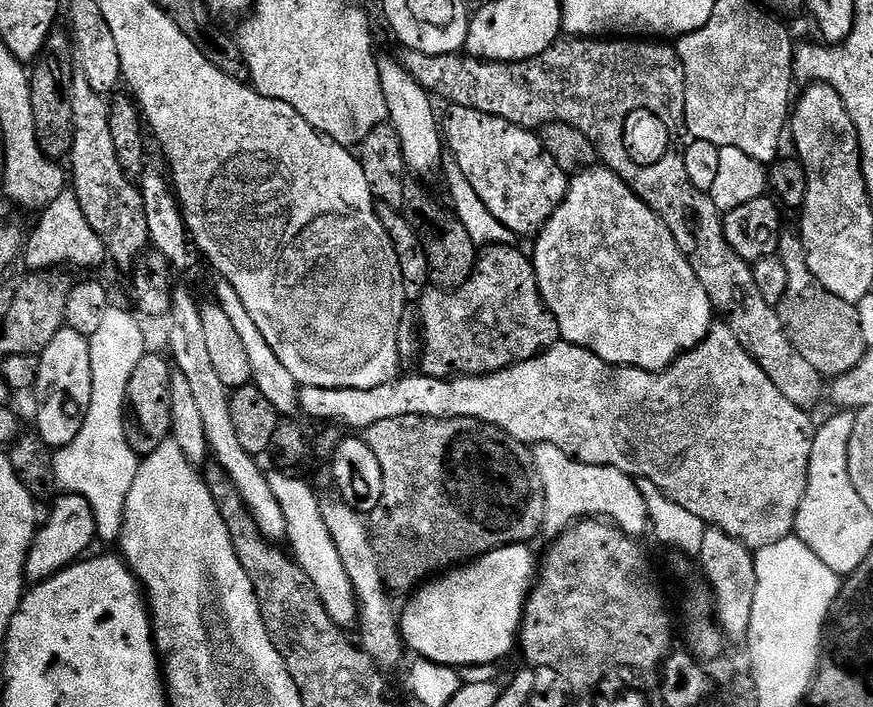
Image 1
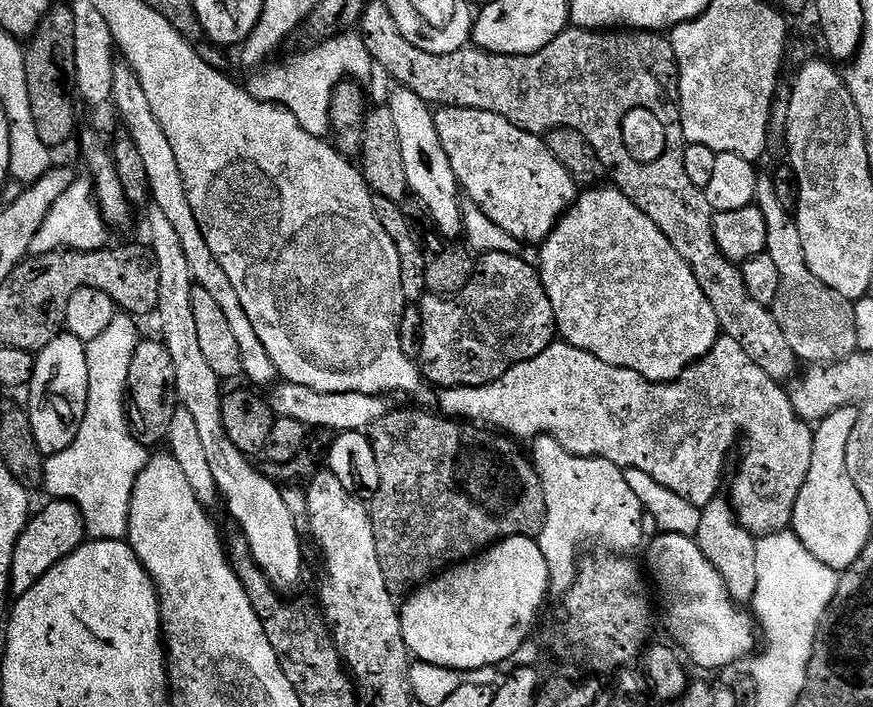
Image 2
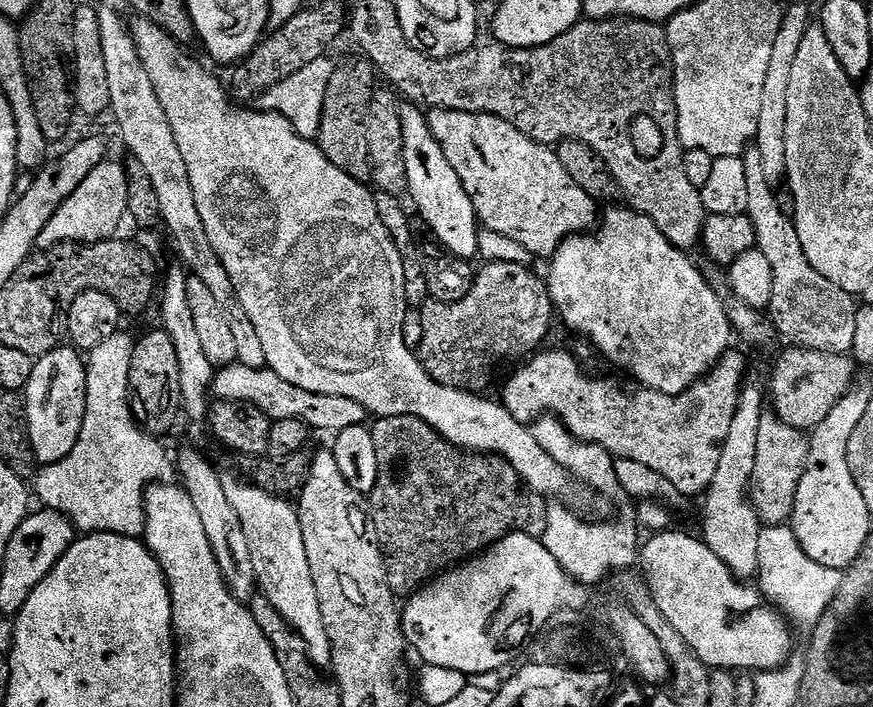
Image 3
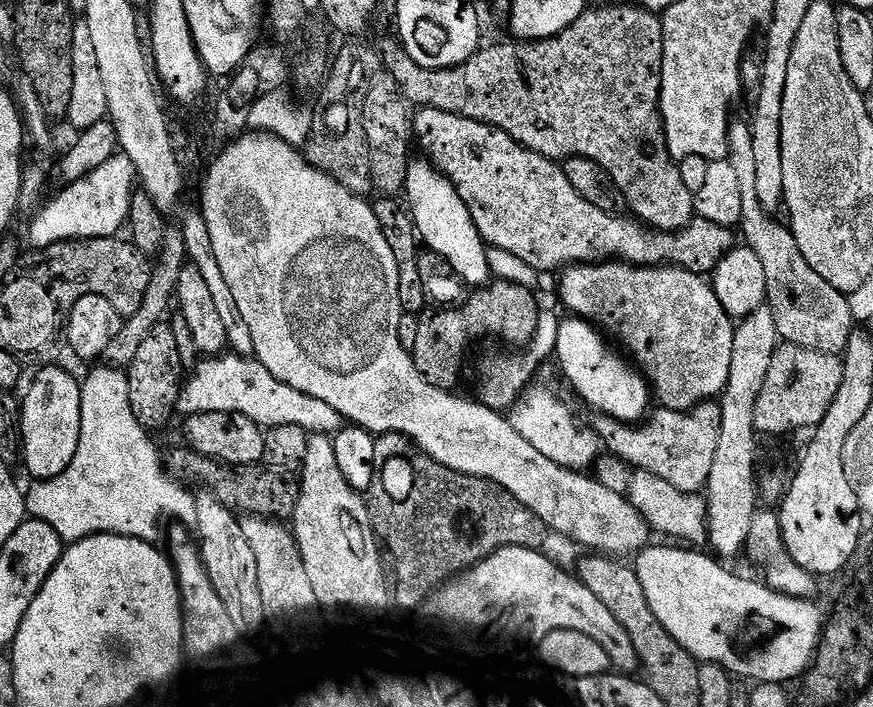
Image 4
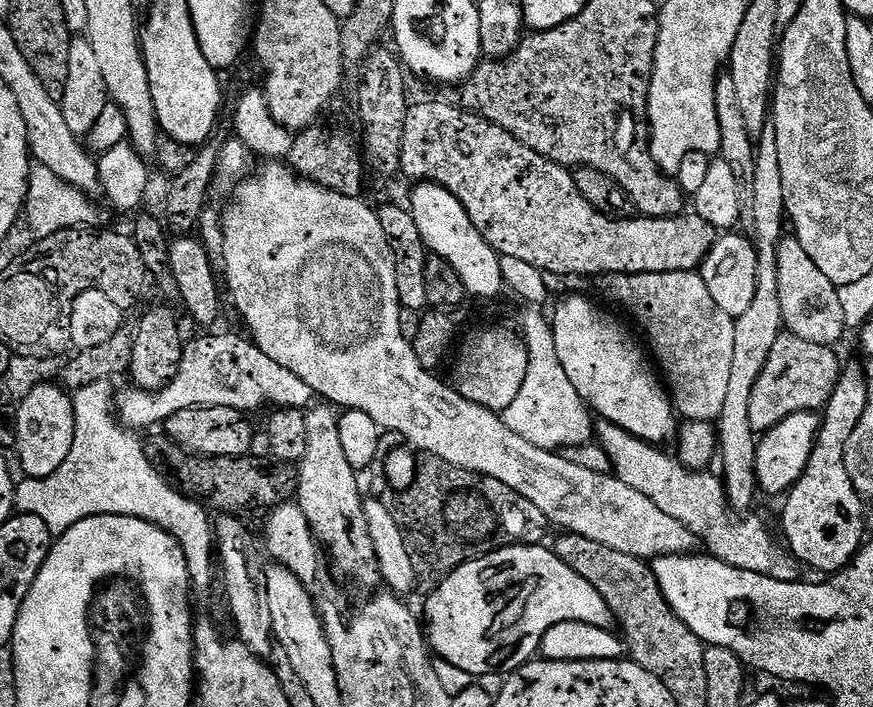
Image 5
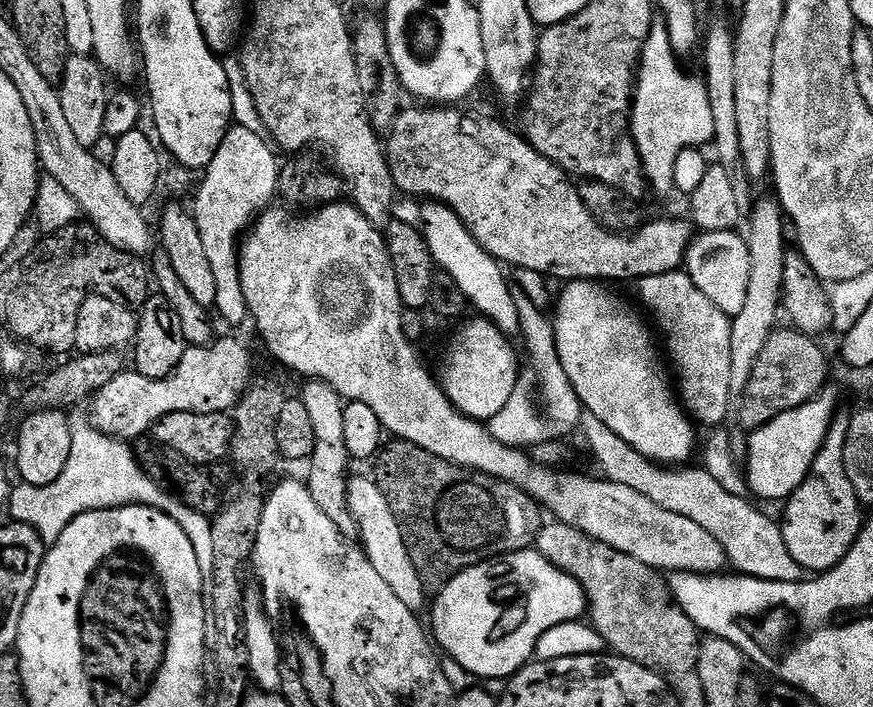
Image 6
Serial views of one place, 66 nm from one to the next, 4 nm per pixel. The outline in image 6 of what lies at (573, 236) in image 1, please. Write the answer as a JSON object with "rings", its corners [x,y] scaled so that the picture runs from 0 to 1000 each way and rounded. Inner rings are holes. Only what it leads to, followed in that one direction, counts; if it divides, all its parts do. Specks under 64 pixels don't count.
{"rings":[[[787,383],[741,390],[731,399],[731,407],[733,424],[751,451],[761,474],[761,487],[765,491],[765,504],[774,519],[773,542],[784,581],[798,601],[828,601],[834,588],[834,564],[841,560],[836,552],[837,451],[822,438],[822,433],[818,433],[818,427],[813,427],[813,421],[809,421],[800,405],[795,405]]]}

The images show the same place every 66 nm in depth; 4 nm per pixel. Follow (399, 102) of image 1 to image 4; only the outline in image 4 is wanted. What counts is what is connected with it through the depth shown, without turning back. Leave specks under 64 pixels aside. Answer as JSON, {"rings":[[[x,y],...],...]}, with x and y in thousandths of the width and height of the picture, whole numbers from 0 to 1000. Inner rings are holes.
{"rings":[[[473,225],[467,233],[462,270],[462,276],[467,277],[465,293],[477,318],[480,338],[488,347],[489,355],[501,356],[513,369],[518,383],[533,403],[553,405],[560,400],[565,389],[559,375],[559,351],[548,331],[548,320],[543,320],[543,308],[534,286],[529,286],[525,269],[494,225],[485,225]]]}

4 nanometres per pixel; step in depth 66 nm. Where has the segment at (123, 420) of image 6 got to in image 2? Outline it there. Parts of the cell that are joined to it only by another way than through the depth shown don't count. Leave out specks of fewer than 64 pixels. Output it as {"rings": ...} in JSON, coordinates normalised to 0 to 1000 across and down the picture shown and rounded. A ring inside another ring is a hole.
{"rings":[[[321,540],[315,545],[316,556],[309,560],[313,583],[317,590],[341,591],[355,608],[376,607],[381,614],[391,611],[420,612],[433,591],[447,581],[447,571],[439,560],[405,557],[404,554],[365,554],[355,546],[341,546]]]}

